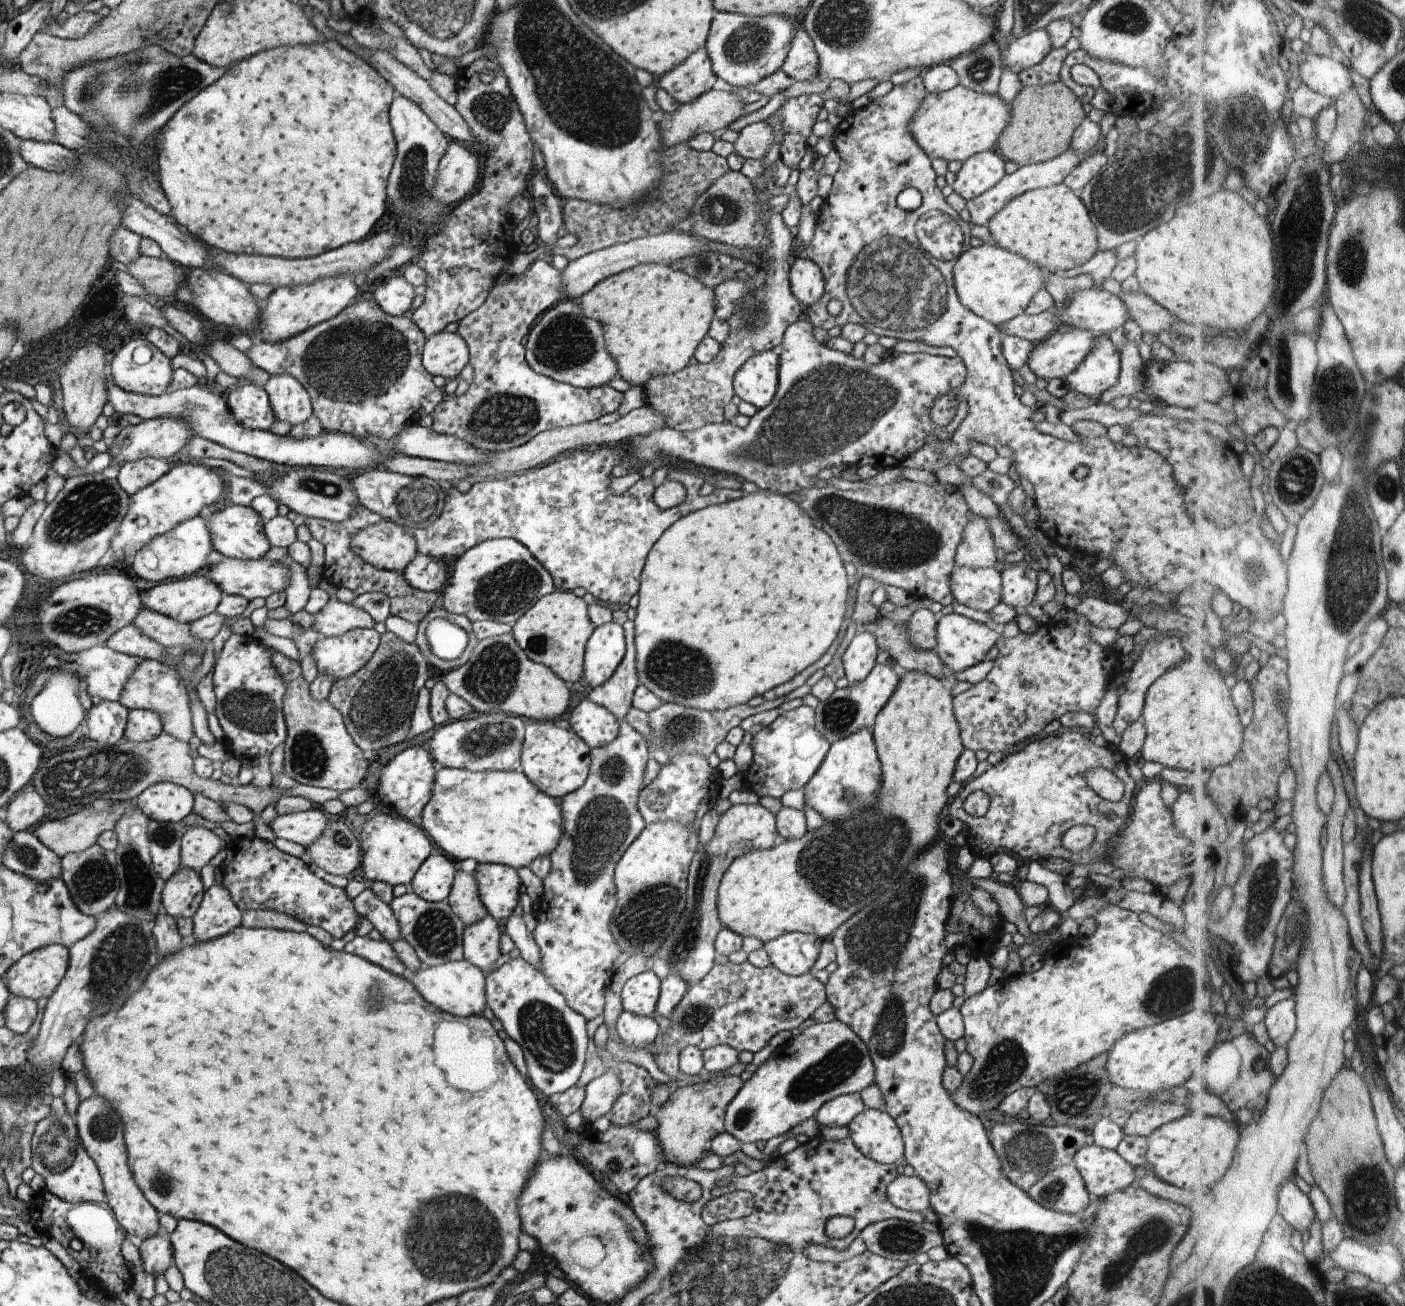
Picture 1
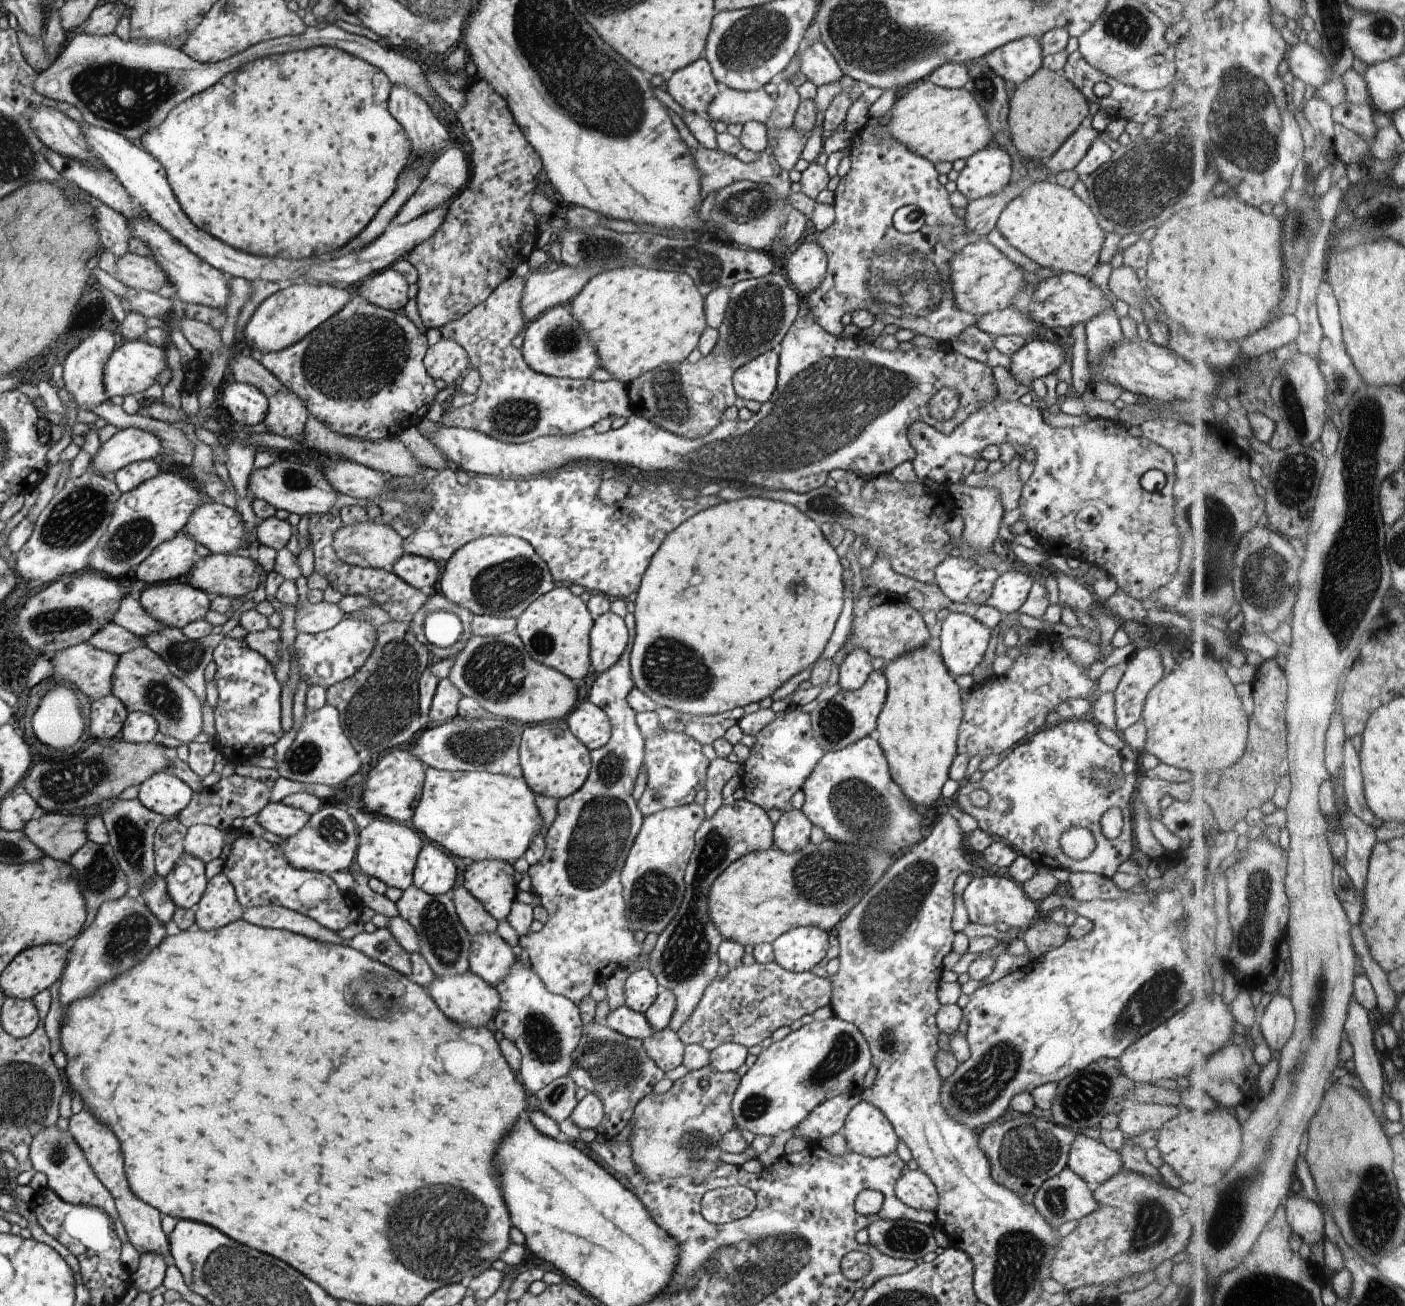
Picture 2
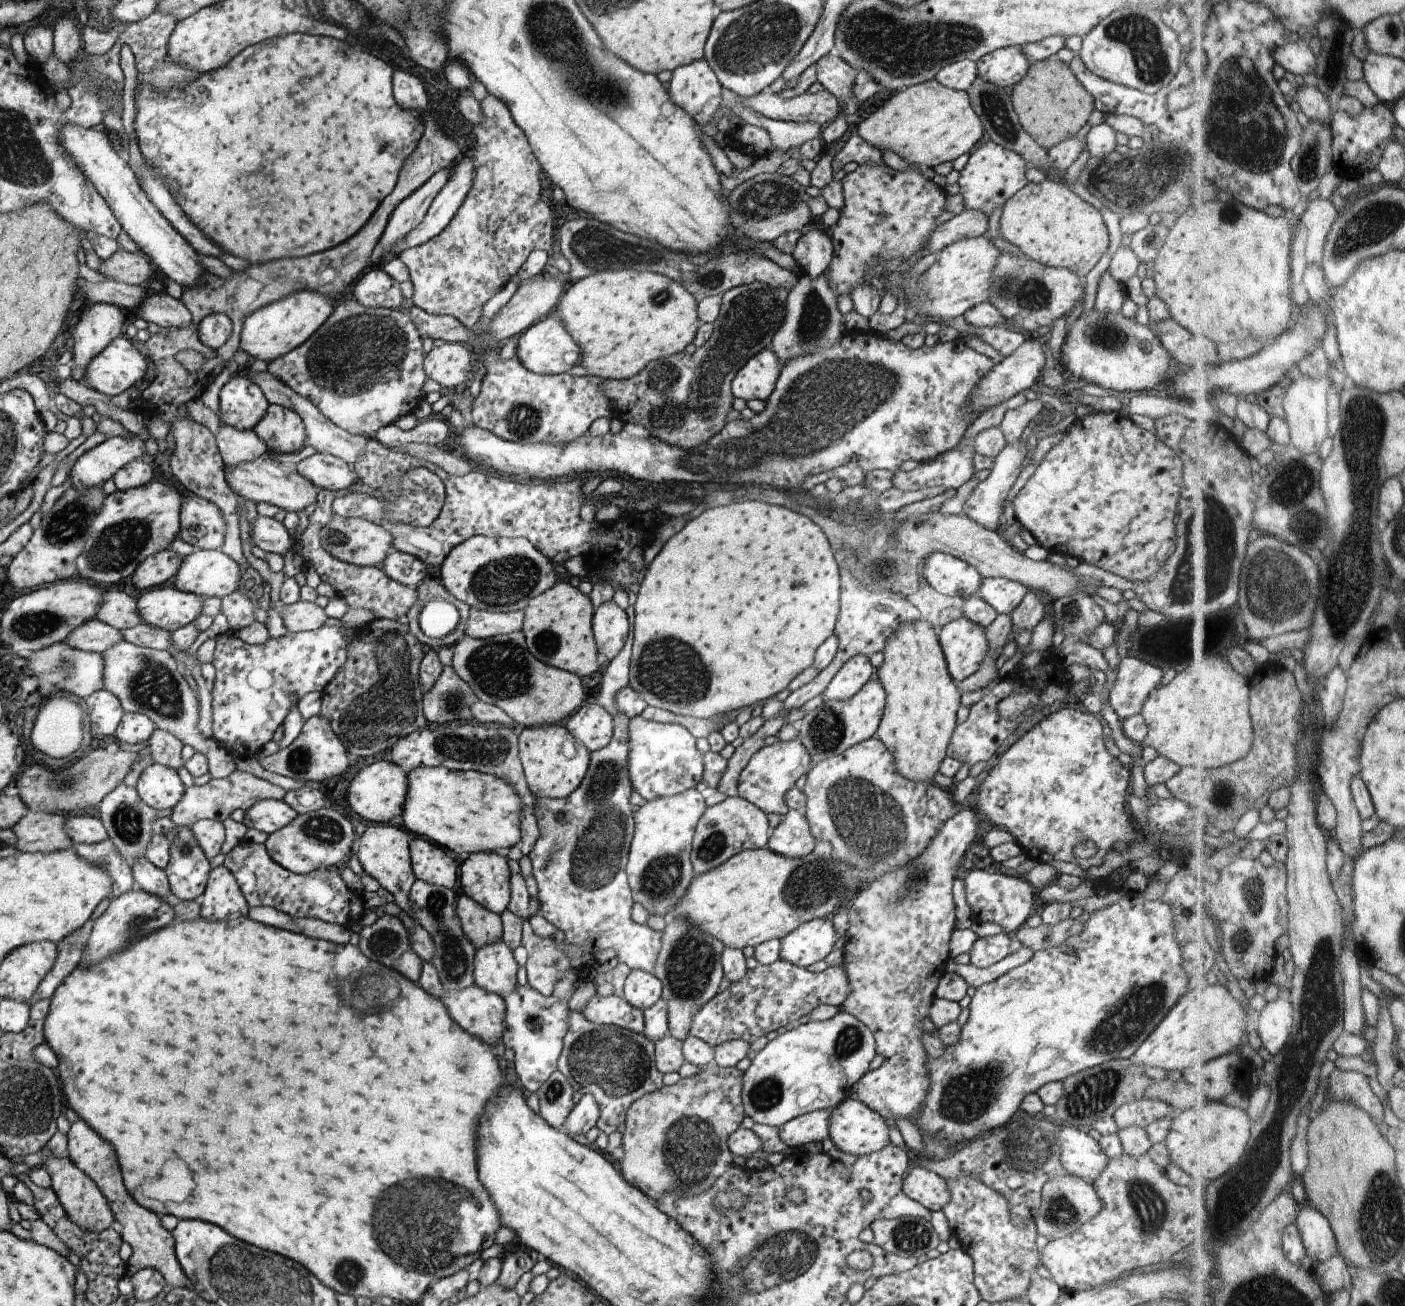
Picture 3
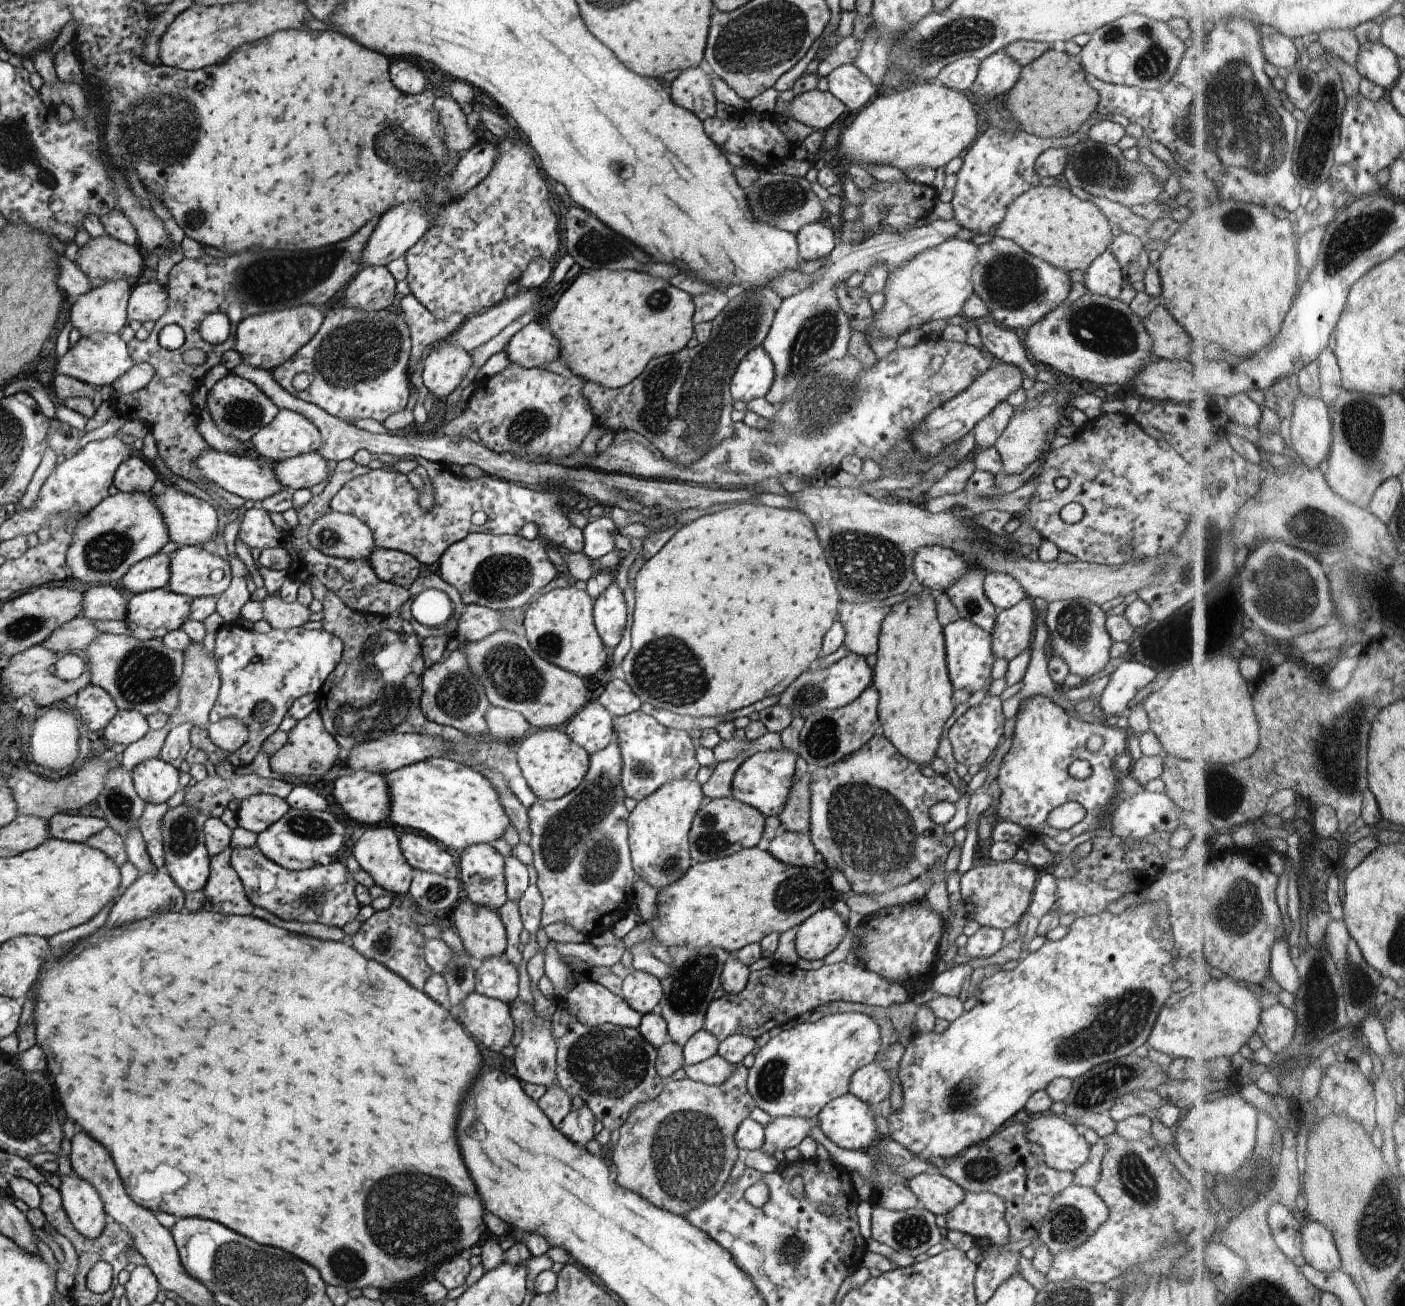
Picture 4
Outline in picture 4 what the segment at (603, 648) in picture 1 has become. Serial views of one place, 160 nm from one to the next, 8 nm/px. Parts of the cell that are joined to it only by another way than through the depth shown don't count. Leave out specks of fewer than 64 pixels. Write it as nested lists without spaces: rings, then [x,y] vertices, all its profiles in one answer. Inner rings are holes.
[[[616,581],[608,585],[593,602],[593,619],[596,630],[602,639],[602,642],[608,648],[618,646],[622,638],[624,629],[629,625],[627,618],[627,602],[623,591],[618,587]]]

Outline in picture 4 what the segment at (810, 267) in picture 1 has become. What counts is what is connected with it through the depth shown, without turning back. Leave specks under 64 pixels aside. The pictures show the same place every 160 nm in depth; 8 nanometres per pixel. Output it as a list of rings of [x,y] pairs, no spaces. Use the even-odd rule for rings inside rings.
[[[818,221],[803,226],[796,235],[801,260],[816,260],[830,254],[838,241],[832,228]]]

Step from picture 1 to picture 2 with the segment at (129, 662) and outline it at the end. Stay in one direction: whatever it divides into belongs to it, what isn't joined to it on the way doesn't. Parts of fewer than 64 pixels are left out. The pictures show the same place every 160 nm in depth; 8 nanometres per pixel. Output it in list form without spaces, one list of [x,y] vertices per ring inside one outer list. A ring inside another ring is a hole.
[[[82,643],[49,656],[54,664],[53,678],[56,682],[75,684],[86,696],[100,699],[112,694],[115,686],[115,672],[121,661],[120,656],[99,650],[90,644]]]

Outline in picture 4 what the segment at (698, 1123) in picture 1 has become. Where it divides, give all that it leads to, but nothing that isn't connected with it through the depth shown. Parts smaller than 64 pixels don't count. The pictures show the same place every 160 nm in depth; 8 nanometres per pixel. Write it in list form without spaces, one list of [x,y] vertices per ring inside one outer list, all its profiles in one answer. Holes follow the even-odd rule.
[[[741,1062],[734,1066],[733,1073],[717,1085],[693,1081],[688,1077],[677,1081],[668,1080],[658,1098],[636,1105],[631,1110],[619,1128],[620,1138],[614,1145],[612,1154],[618,1172],[615,1181],[621,1187],[639,1194],[658,1208],[683,1217],[723,1189],[734,1162],[740,1157],[735,1134],[756,1108],[747,1087],[749,1068]]]

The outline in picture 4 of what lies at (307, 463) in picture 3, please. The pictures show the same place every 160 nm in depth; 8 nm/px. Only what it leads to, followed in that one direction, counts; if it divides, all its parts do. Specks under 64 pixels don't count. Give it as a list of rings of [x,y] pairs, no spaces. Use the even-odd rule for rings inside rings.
[[[315,452],[296,455],[273,465],[283,486],[295,491],[300,488],[312,488],[329,476],[328,461]]]

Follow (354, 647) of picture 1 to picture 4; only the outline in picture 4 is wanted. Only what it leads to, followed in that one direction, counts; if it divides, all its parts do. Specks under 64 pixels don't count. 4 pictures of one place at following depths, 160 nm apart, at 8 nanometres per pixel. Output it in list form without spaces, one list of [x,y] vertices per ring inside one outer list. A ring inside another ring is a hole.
[[[226,623],[217,630],[215,651],[217,669],[220,673],[221,687],[218,698],[210,710],[209,724],[223,718],[236,717],[242,720],[249,730],[249,739],[232,756],[218,748],[208,732],[207,726],[193,726],[190,729],[190,747],[205,752],[208,761],[215,767],[228,759],[237,770],[253,762],[260,752],[262,742],[278,730],[280,720],[288,712],[292,703],[308,693],[316,693],[322,688],[328,675],[338,666],[343,653],[342,639],[334,633],[322,629],[294,627],[290,630],[272,629],[268,633],[258,633],[240,626],[238,623]],[[264,701],[274,708],[274,714],[266,722],[254,720],[253,710],[256,704]]]

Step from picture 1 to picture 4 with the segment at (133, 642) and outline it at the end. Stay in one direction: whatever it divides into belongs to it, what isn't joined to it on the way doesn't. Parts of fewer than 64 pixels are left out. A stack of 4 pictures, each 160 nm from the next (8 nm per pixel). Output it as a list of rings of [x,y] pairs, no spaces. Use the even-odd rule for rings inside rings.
[[[84,616],[74,617],[68,621],[66,625],[62,625],[56,629],[46,641],[42,642],[42,646],[57,653],[82,653],[87,646],[99,637],[98,627],[95,622]]]

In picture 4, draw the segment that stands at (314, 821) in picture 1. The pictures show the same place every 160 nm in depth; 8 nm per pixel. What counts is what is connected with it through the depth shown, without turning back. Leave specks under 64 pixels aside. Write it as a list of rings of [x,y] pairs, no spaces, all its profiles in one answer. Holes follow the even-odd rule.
[[[257,794],[239,802],[235,812],[238,826],[258,834],[288,812],[286,799],[273,794]]]

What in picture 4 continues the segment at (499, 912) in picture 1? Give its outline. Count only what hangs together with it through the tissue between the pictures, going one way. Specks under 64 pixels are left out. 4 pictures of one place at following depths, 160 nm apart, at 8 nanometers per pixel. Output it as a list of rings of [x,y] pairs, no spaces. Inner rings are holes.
[[[490,843],[467,846],[459,856],[463,897],[498,912],[508,899],[505,858]]]

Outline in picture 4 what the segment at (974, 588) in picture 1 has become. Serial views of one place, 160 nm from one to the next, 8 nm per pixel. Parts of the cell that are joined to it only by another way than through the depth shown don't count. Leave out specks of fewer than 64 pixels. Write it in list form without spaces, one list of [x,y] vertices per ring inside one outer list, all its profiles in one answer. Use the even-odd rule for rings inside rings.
[[[942,545],[925,546],[915,552],[913,571],[916,586],[944,592],[970,568],[960,554]]]

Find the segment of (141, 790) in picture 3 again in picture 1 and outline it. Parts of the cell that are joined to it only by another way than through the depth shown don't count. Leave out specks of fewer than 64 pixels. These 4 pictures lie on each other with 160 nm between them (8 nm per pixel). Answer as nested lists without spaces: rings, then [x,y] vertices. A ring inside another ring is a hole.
[[[156,783],[136,798],[136,806],[154,821],[180,822],[194,810],[195,797],[191,791],[176,783]]]

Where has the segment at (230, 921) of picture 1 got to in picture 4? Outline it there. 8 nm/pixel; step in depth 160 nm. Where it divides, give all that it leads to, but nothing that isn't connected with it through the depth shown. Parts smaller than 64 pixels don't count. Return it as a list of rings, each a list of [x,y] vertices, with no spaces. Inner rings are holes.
[[[226,848],[211,860],[211,878],[203,886],[205,901],[203,909],[227,915],[252,915],[255,905],[251,902],[239,873],[231,865],[231,849]]]

